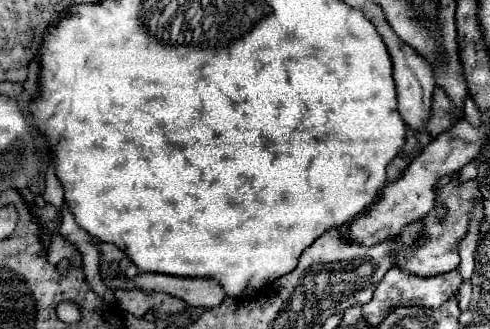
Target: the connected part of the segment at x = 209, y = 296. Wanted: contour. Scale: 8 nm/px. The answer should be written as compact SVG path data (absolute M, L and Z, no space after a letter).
M142 272L134 278L134 284L146 290L172 294L196 308L214 308L226 298L224 288L214 278L180 278L158 272Z

